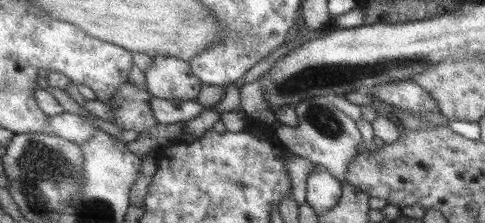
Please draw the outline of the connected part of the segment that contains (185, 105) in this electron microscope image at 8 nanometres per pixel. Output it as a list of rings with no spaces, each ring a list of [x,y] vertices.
[[[151,97],[149,99],[149,108],[153,112],[153,118],[155,123],[175,123],[177,121],[189,121],[203,110],[215,110],[217,107],[211,105],[211,107],[203,107],[197,103],[197,99],[189,101],[181,101],[175,99],[163,99],[157,97]]]

